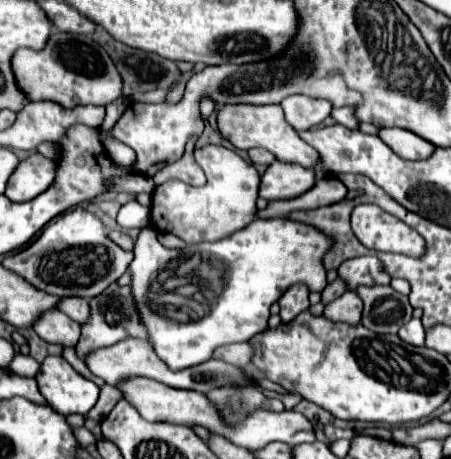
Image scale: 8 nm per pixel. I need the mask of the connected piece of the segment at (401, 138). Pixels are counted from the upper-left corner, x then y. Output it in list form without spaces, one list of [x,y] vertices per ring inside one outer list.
[[[379,129],[379,137],[381,141],[385,141],[399,157],[409,159],[409,161],[419,161],[419,159],[427,159],[433,153],[433,145],[425,139],[421,139],[419,135],[413,135],[411,131],[405,129]]]

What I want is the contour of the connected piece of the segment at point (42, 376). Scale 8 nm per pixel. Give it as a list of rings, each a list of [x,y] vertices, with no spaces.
[[[45,357],[35,379],[41,395],[61,415],[87,415],[97,403],[99,387],[93,381],[81,377],[63,357]]]

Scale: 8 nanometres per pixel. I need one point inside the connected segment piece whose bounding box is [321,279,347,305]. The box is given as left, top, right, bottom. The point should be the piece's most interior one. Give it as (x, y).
(337, 288)

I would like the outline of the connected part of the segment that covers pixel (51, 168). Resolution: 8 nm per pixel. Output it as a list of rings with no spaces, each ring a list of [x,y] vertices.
[[[33,153],[23,159],[9,177],[5,195],[11,201],[29,201],[43,193],[55,179],[55,163],[41,153]]]

